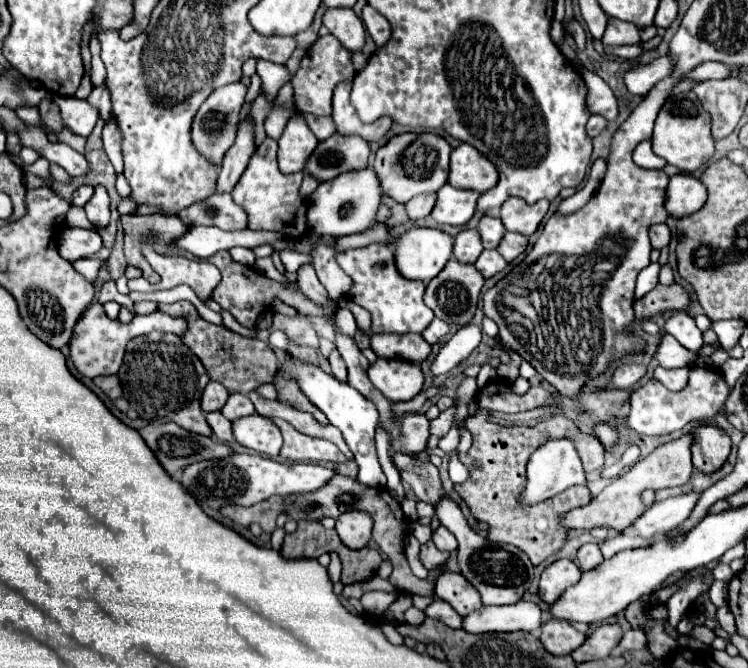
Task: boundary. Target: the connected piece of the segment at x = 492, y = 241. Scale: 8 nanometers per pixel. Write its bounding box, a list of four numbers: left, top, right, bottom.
[478,215,506,249]

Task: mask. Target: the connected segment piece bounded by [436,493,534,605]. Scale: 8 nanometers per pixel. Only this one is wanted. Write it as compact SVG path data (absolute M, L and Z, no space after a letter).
M444 493L436 503L436 517L444 527L448 527L458 539L458 565L464 577L480 591L484 605L510 605L522 599L534 579L534 567L524 551L514 545L494 545L488 543L482 535L478 535L462 515L460 505Z

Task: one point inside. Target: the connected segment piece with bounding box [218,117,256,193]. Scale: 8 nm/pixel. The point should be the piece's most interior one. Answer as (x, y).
(236, 159)

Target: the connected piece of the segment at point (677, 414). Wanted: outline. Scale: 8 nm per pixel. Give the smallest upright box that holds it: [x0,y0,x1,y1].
[628,365,730,435]

